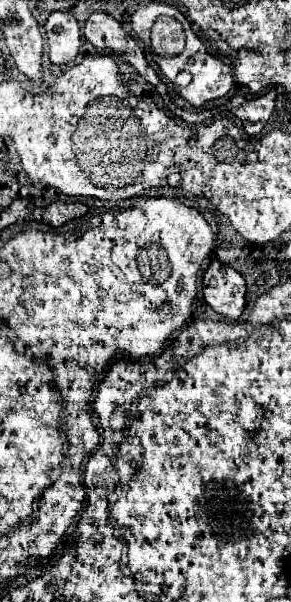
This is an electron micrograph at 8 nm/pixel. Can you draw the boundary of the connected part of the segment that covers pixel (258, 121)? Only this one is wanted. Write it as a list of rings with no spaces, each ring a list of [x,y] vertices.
[[[269,91],[263,97],[247,99],[243,95],[237,95],[231,99],[231,113],[241,119],[243,129],[247,135],[259,135],[265,123],[269,121],[275,107],[275,91]]]

